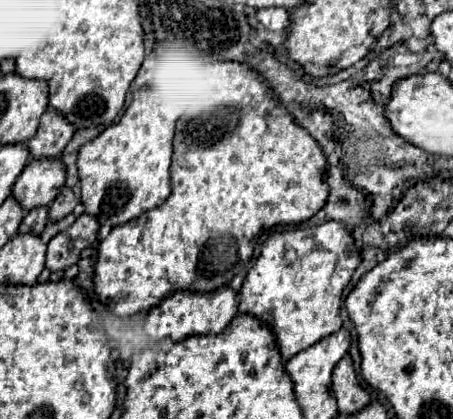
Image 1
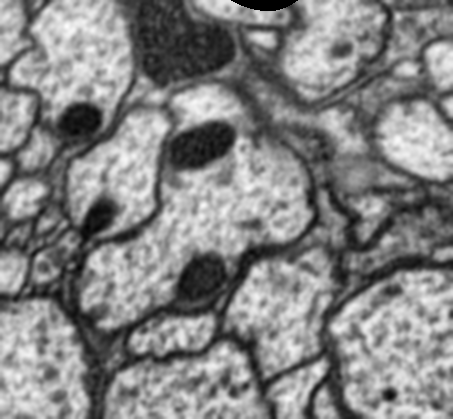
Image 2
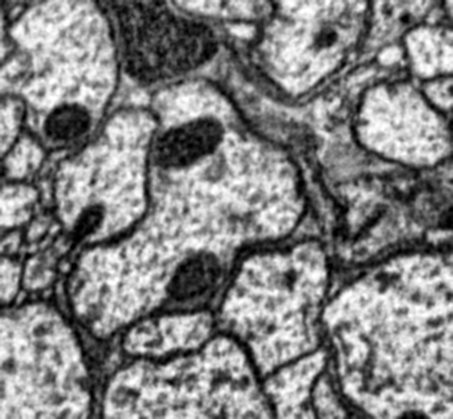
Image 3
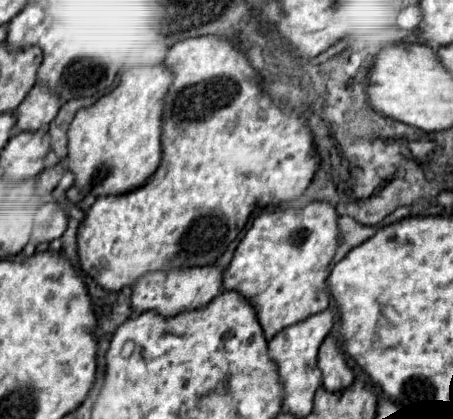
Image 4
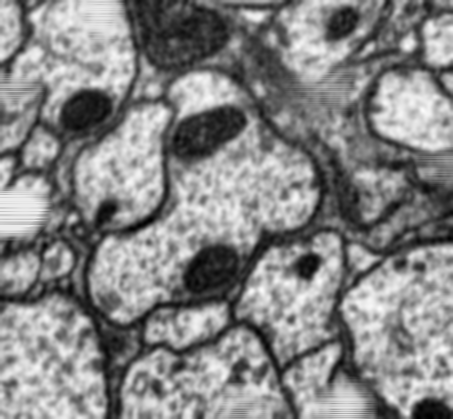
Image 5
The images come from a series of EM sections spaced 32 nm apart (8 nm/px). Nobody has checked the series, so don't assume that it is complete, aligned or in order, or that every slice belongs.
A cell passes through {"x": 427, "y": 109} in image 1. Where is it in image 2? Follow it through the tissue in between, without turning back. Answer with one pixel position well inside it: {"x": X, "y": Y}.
{"x": 411, "y": 135}

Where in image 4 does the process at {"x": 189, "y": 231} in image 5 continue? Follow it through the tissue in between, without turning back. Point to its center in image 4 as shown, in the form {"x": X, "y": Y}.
{"x": 228, "y": 148}

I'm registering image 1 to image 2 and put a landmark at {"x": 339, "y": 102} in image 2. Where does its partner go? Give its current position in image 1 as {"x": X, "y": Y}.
{"x": 346, "y": 79}

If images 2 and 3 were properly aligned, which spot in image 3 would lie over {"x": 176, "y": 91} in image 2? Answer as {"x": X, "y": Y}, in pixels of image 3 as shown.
{"x": 162, "y": 89}

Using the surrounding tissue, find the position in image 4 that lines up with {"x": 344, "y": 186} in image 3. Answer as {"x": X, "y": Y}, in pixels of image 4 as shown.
{"x": 359, "y": 146}

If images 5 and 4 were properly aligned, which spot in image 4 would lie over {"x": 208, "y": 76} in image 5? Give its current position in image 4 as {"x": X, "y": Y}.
{"x": 206, "y": 44}

